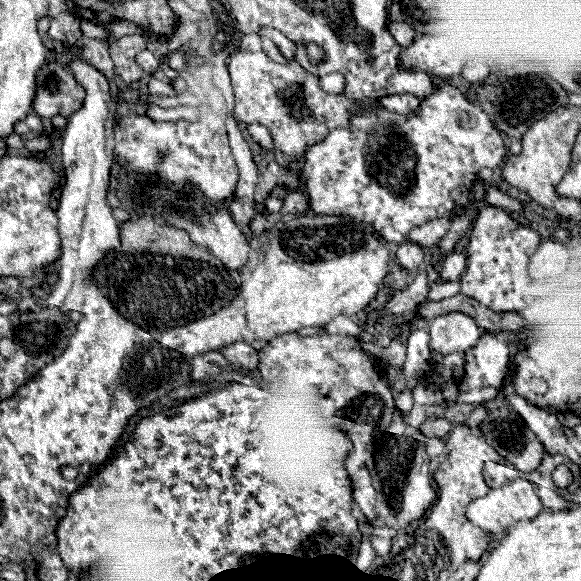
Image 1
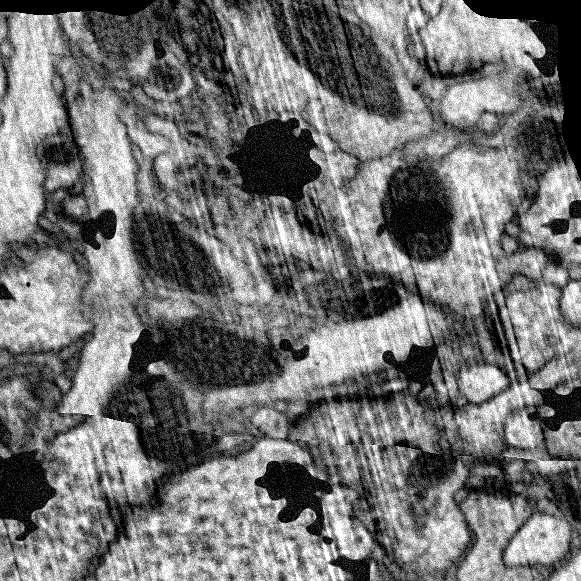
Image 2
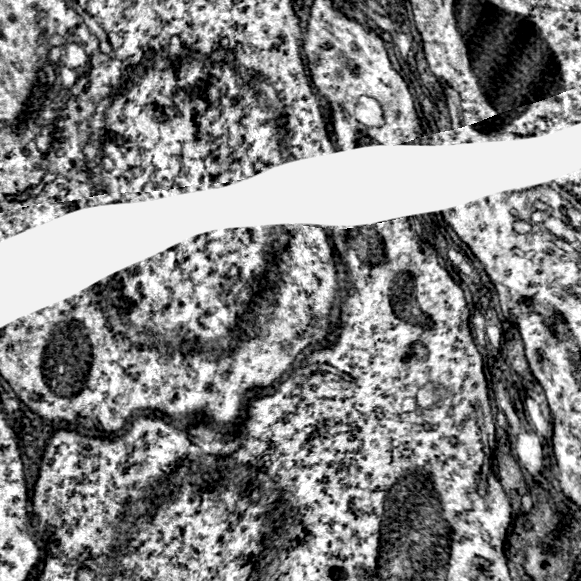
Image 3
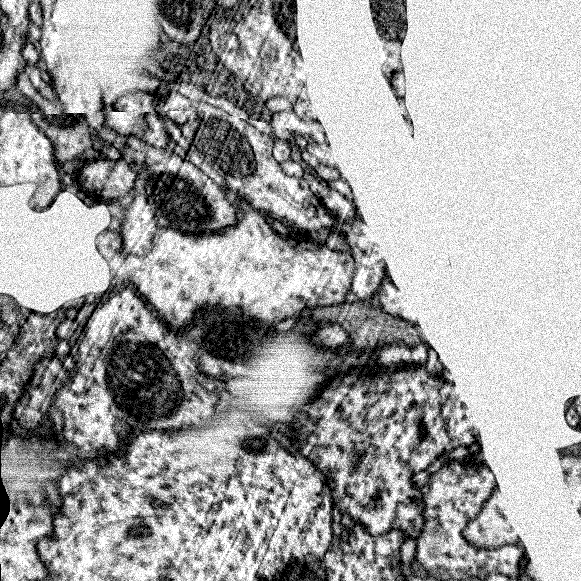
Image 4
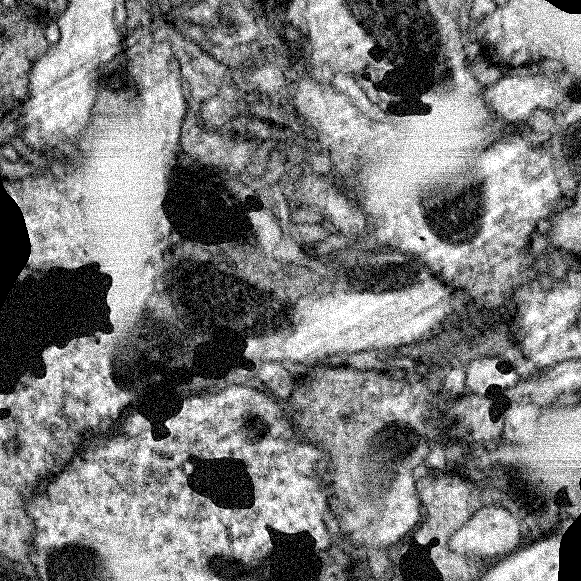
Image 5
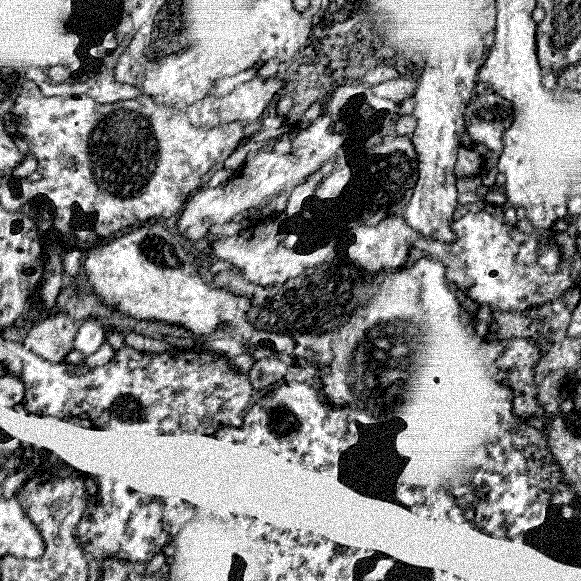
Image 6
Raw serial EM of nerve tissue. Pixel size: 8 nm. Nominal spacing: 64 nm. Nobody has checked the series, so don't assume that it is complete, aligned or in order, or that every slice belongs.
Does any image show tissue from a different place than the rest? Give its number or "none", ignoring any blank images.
3

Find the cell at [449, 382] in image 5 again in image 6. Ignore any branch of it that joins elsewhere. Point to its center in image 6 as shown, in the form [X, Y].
[89, 337]

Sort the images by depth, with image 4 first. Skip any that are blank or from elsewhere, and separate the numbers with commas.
4, 6, 2, 5, 1

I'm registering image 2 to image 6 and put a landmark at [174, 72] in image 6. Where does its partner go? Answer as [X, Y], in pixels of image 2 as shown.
[372, 124]

